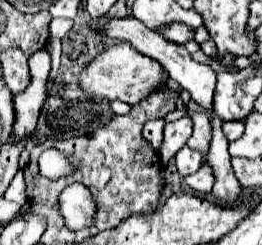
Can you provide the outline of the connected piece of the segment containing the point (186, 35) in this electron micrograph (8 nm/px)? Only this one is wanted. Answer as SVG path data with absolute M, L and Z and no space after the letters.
M171 22L171 24L167 26L167 30L165 30L165 26L163 26L163 28L159 26L157 32L159 32L163 38L167 38L167 40L171 40L171 42L175 42L175 44L187 44L189 40L193 40L193 34L195 34L195 30L189 28L187 24L183 24L183 22Z

